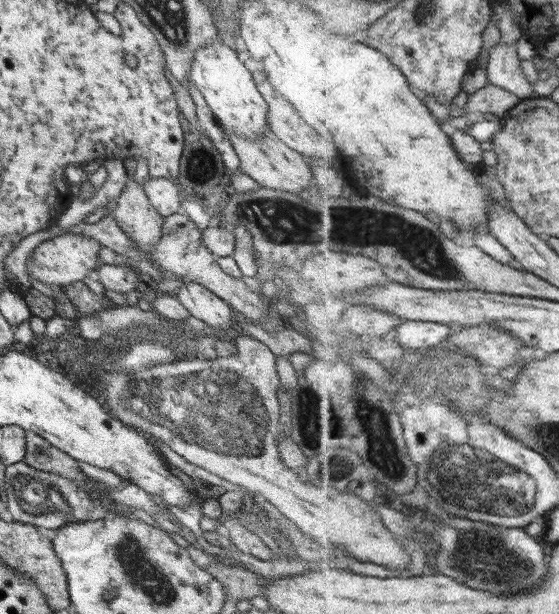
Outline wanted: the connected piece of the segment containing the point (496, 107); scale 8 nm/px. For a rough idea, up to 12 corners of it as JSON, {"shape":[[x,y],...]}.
{"shape":[[488,83],[469,99],[467,111],[505,118],[522,100]]}

